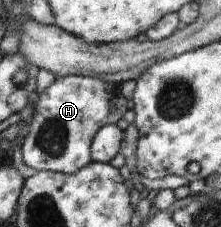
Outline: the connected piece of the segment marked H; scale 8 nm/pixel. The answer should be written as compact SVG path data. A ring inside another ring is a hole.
M64 76L52 83L46 93L34 96L30 133L22 142L22 159L28 167L63 174L73 174L93 161L91 143L98 130L116 124L127 111L121 84L111 84L99 77Z

